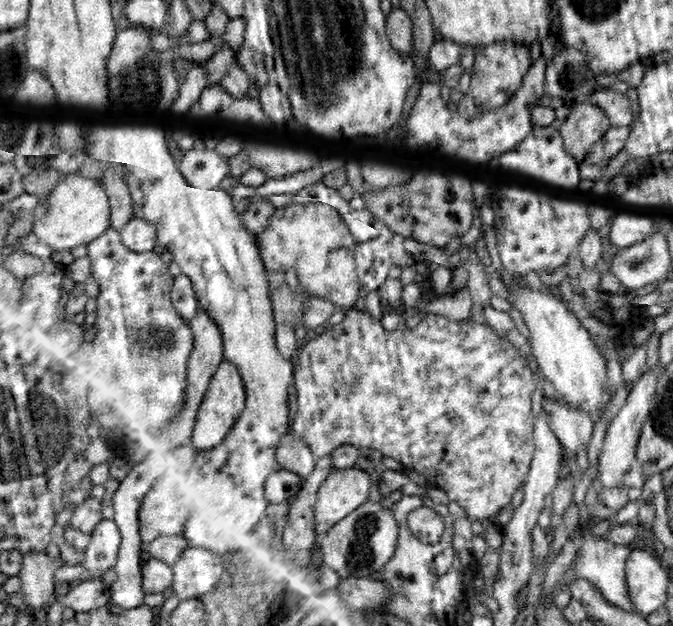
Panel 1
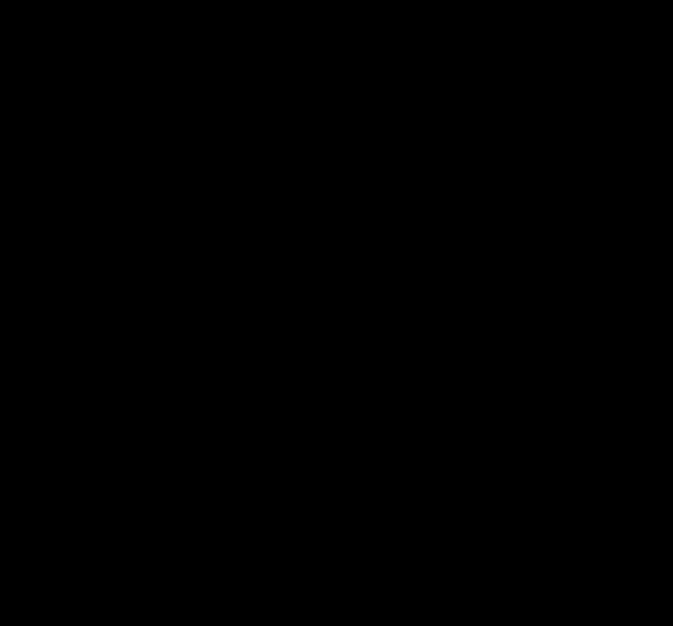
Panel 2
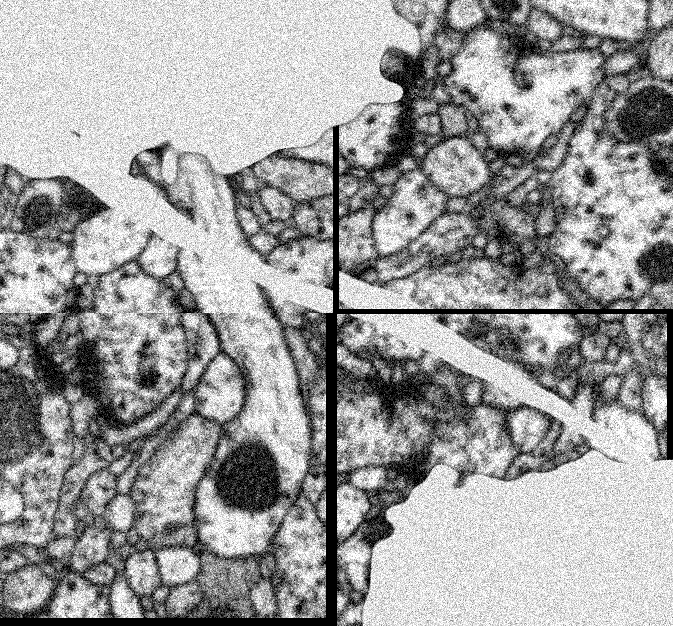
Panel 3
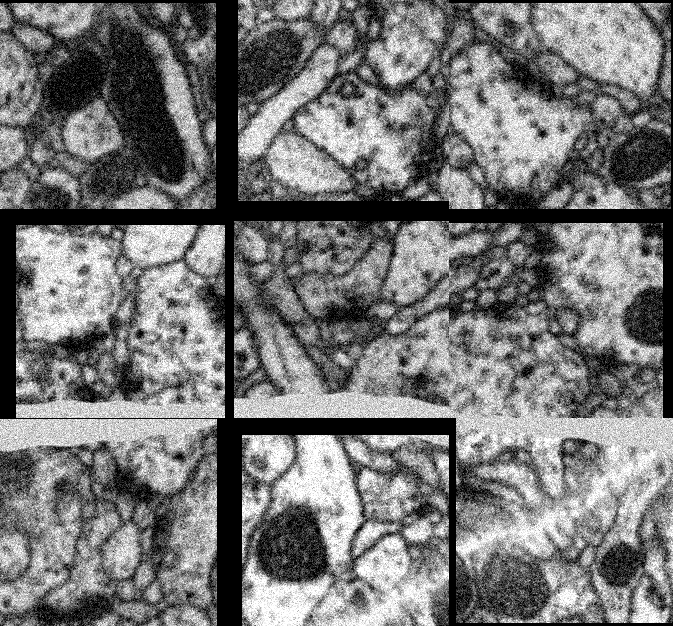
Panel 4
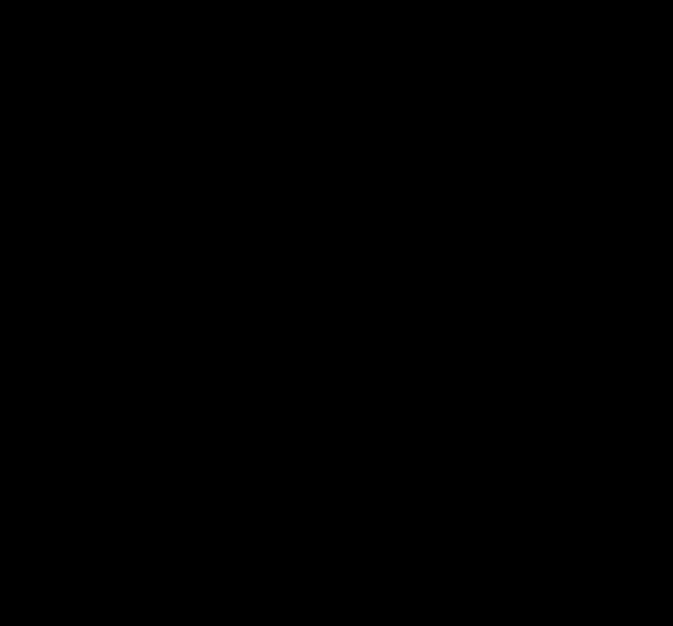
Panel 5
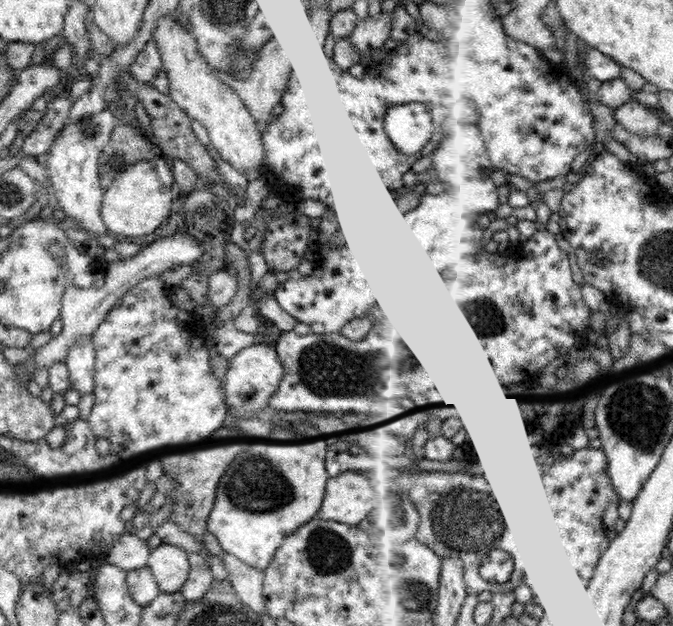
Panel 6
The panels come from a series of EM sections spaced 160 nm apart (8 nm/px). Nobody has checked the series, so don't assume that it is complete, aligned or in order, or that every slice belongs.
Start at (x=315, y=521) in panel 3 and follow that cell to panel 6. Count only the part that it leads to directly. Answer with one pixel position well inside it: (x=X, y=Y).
(x=325, y=590)

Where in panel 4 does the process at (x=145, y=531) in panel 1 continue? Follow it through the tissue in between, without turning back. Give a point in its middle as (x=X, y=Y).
(x=188, y=540)

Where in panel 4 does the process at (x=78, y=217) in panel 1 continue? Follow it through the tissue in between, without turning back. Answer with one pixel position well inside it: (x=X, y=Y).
(x=164, y=234)

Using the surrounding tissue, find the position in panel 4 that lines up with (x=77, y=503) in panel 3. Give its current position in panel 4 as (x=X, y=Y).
(x=90, y=571)

